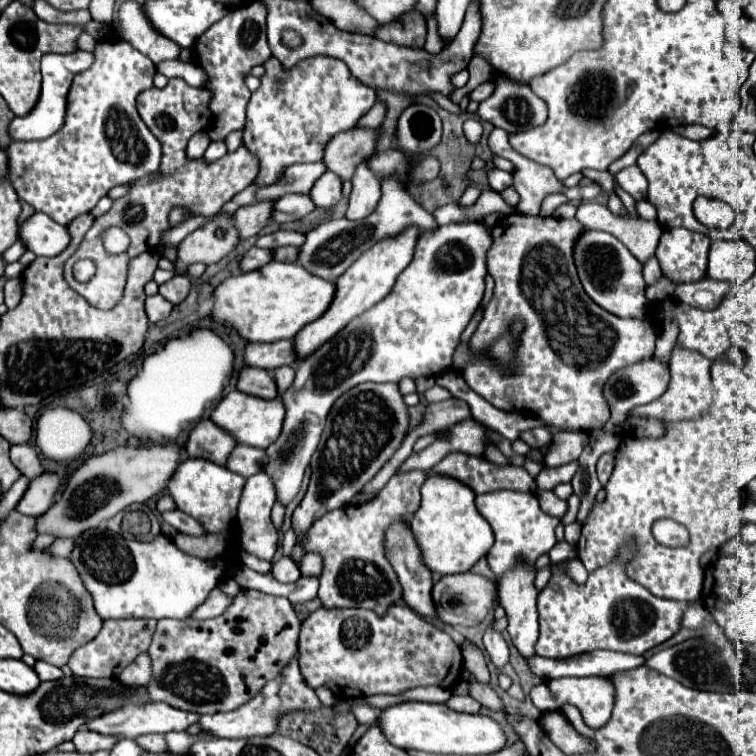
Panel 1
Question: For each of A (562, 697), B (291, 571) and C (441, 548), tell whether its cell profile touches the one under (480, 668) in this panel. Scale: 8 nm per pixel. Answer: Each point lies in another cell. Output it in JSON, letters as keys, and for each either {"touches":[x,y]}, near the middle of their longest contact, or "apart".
{"A":"apart","B":"apart","C":"apart"}

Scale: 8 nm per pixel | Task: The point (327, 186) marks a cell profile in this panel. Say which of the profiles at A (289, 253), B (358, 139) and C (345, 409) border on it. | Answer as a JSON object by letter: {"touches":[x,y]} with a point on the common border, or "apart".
{"A":"apart","B":{"touches":[335,174]},"C":"apart"}

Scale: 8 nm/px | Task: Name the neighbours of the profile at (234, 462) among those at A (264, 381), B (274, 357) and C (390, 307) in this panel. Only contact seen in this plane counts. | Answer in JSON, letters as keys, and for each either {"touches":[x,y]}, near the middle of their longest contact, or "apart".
{"A":"apart","B":"apart","C":{"touches":[264,459]}}

